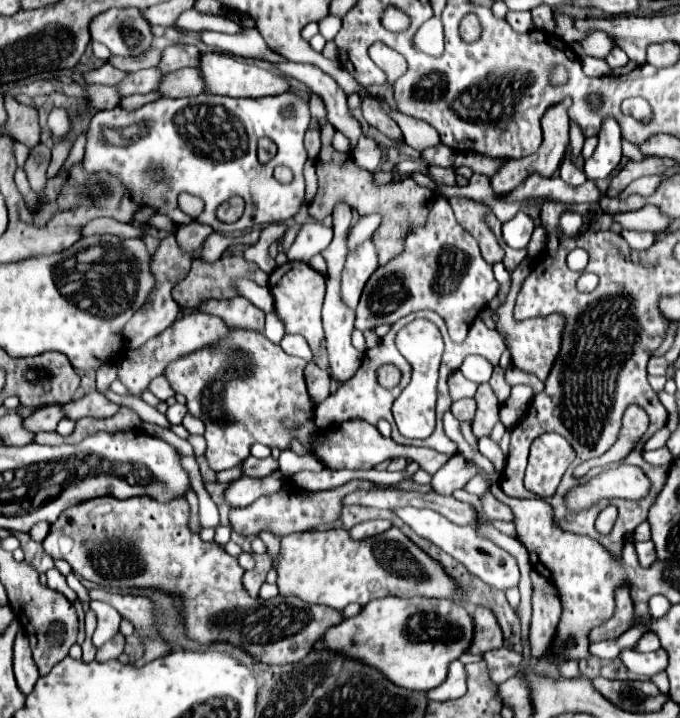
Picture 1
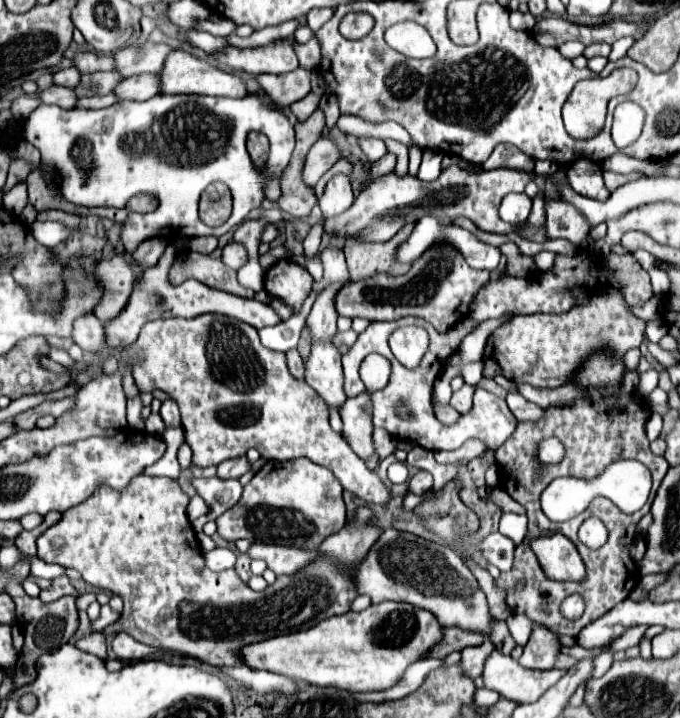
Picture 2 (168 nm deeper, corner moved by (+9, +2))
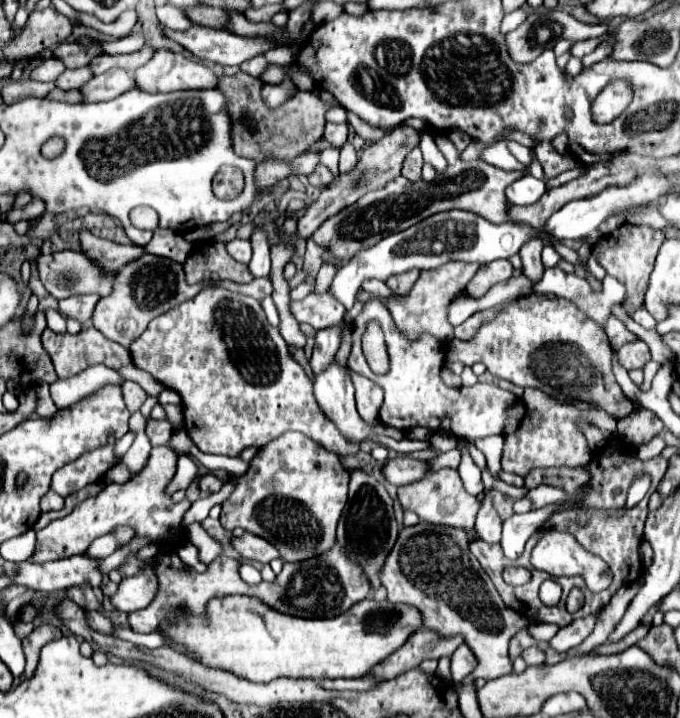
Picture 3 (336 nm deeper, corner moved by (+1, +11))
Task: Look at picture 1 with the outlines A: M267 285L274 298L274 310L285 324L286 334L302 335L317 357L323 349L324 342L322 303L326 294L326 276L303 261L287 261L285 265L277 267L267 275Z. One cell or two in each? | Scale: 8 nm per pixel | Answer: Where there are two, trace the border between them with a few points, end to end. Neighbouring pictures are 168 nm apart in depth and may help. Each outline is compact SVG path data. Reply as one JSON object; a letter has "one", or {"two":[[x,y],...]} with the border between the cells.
{"A":"one"}

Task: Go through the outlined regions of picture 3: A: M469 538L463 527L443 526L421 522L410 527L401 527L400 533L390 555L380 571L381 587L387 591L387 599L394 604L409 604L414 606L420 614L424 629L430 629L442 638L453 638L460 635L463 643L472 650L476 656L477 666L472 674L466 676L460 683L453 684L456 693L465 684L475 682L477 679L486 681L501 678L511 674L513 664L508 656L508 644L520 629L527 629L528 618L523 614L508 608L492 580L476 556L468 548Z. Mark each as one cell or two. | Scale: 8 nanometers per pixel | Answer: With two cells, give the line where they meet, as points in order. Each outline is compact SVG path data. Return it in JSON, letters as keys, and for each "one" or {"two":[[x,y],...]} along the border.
{"A":"one"}

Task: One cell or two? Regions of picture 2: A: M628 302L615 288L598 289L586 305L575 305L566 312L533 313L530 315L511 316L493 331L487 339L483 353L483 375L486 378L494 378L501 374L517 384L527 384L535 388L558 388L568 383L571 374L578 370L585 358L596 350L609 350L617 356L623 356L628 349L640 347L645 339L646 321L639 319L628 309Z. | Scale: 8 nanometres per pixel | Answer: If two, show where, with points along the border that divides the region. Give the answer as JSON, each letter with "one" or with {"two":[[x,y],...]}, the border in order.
{"A":"one"}

